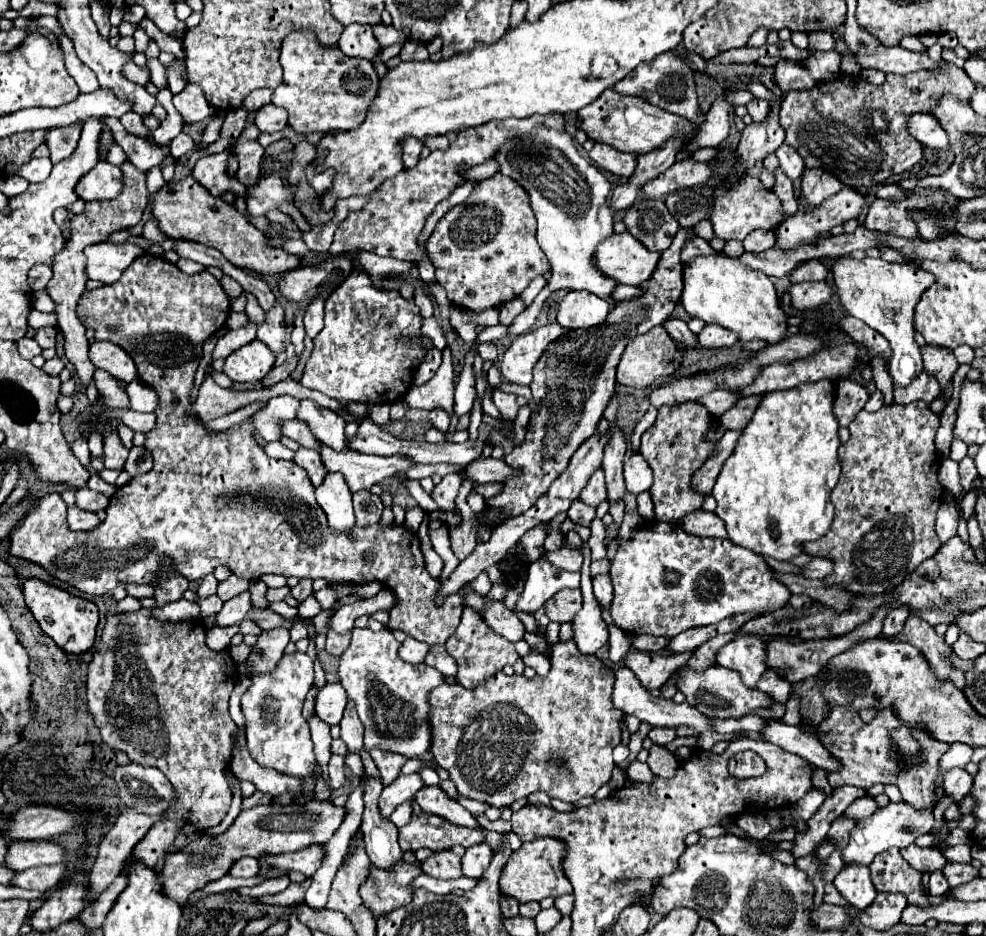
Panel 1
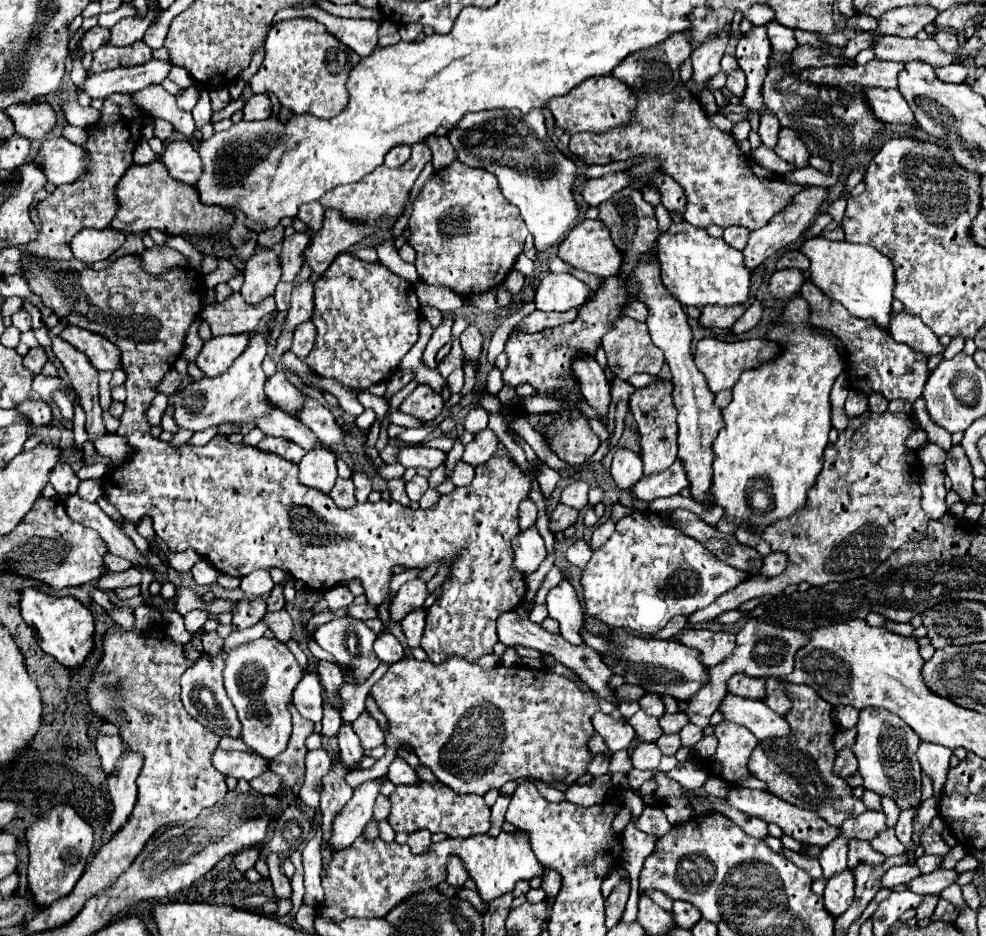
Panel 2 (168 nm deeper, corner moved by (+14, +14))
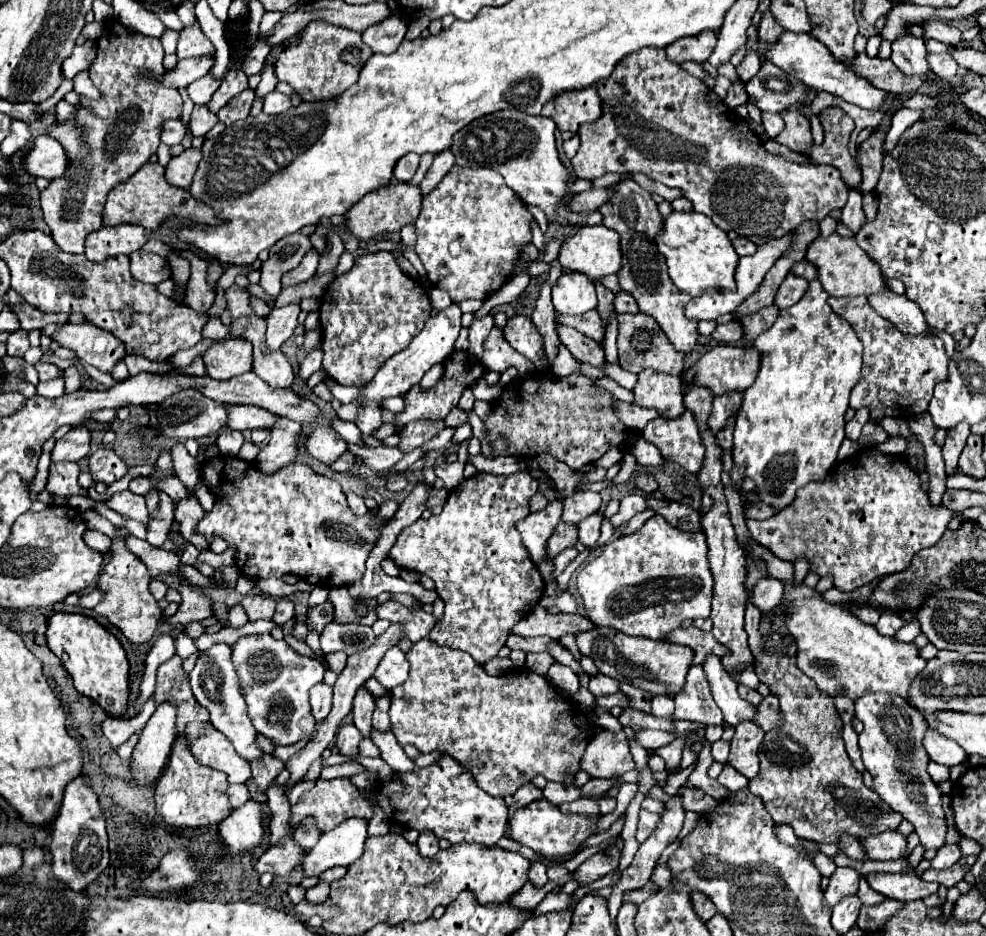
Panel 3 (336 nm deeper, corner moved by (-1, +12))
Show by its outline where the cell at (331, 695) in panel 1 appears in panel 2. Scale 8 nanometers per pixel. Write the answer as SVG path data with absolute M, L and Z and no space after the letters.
M307 672L293 690L293 702L299 714L307 720L321 722L323 718L323 688L317 674Z

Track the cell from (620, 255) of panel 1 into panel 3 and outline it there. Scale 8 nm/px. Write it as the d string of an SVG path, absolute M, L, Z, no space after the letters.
M602 224L582 226L560 248L562 268L582 272L594 282L602 276L616 274L620 260L620 236Z

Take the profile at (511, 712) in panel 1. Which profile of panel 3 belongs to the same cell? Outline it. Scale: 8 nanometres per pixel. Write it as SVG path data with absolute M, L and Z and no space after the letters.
M422 638L408 650L410 674L408 680L392 690L390 724L392 734L402 746L414 744L420 752L438 750L442 754L456 754L460 766L474 774L476 784L490 796L514 794L522 784L542 774L546 780L564 782L568 772L580 770L580 758L584 746L592 738L588 728L578 728L572 720L576 706L568 696L556 692L556 688L530 670L512 670L504 676L490 676L484 668L462 650L448 650L436 646L430 638Z

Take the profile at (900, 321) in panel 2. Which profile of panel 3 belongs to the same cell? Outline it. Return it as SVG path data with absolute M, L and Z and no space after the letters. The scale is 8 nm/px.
M884 290L868 296L870 306L886 320L890 320L904 334L922 334L928 332L928 324L920 308L908 300L906 294L896 294L892 290Z

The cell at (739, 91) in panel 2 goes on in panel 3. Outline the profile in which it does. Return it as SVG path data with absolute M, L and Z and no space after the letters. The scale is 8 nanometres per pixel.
M748 50L744 60L736 66L736 72L738 72L740 80L748 82L748 78L752 78L758 70L760 70L760 56L754 50Z

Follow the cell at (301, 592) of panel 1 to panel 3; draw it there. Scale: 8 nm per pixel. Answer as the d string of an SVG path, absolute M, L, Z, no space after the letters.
M280 598L278 604L276 604L276 612L272 616L272 622L282 626L282 624L286 624L292 618L294 618L294 604L288 598Z

